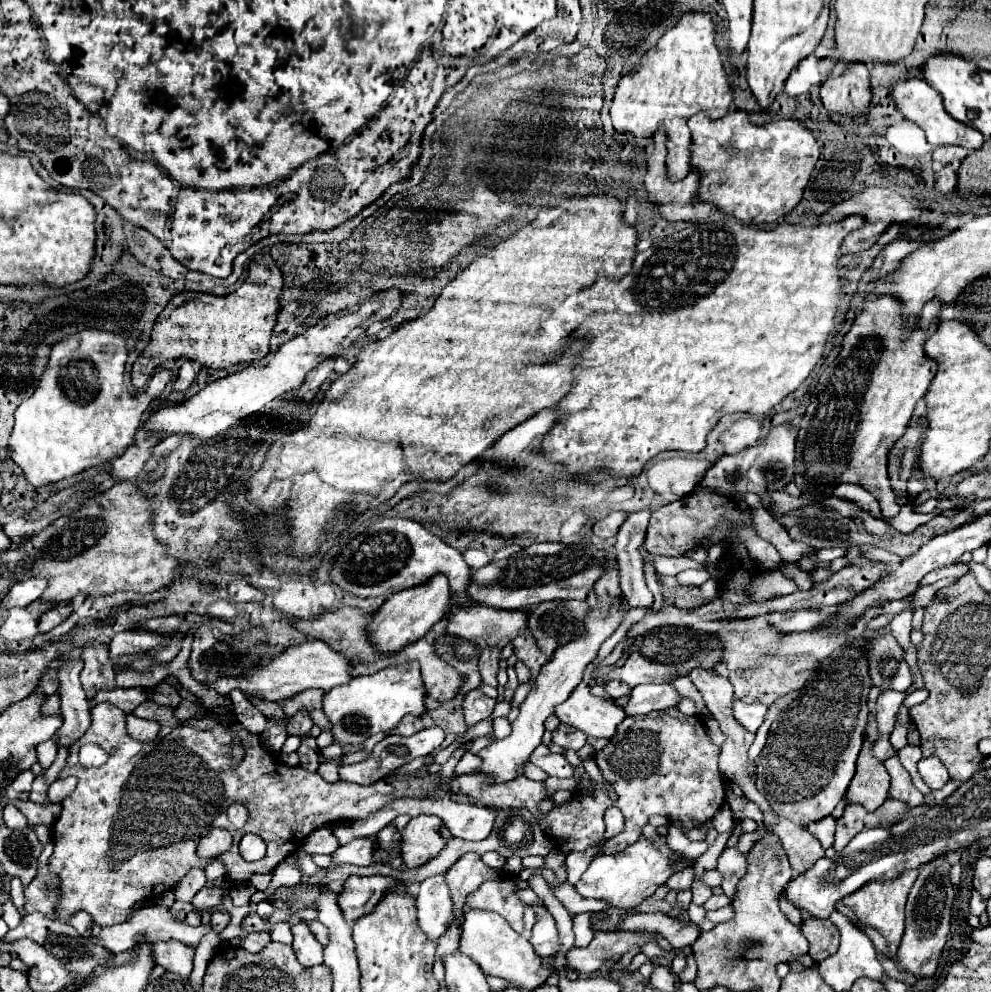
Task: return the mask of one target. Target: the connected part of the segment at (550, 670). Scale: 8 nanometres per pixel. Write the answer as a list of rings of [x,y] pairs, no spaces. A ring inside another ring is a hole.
[[[622,602],[622,606],[612,606],[604,620],[598,616],[598,610],[592,610],[588,614],[586,634],[582,634],[574,642],[558,648],[554,658],[542,666],[530,694],[526,696],[526,700],[518,708],[518,718],[512,722],[510,736],[502,738],[502,740],[494,740],[490,746],[486,746],[478,752],[478,756],[482,756],[482,768],[478,768],[478,772],[490,772],[490,776],[494,776],[494,780],[514,780],[514,776],[524,774],[524,766],[528,764],[530,754],[536,750],[536,746],[542,744],[544,720],[554,712],[554,708],[558,704],[568,700],[572,690],[582,682],[584,668],[596,658],[600,644],[620,626],[620,622],[628,610],[630,610],[628,604]]]

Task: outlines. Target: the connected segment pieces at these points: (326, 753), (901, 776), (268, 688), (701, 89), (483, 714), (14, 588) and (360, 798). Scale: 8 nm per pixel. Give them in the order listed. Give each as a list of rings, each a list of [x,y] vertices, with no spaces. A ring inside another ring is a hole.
[[[332,744],[332,746],[328,746],[328,748],[324,748],[324,750],[320,750],[320,754],[326,758],[326,760],[336,760],[338,764],[342,762],[342,756],[344,756],[344,752],[342,752],[342,748],[340,748],[340,744]]]
[[[892,756],[884,762],[890,778],[892,778],[892,784],[890,784],[890,798],[894,800],[902,800],[906,806],[914,808],[914,806],[920,806],[922,800],[924,800],[924,794],[918,792],[912,784],[912,778],[910,774],[904,770],[904,766],[900,764],[898,756]]]
[[[306,640],[302,644],[288,646],[282,654],[274,656],[272,662],[266,666],[250,668],[250,672],[242,672],[242,676],[220,676],[218,680],[214,680],[214,684],[206,686],[214,688],[220,696],[228,696],[232,690],[238,688],[246,696],[252,696],[256,700],[280,702],[310,688],[320,688],[322,692],[330,692],[334,686],[348,684],[350,680],[352,680],[350,662],[342,654],[334,652],[322,640]]]
[[[684,14],[674,28],[670,28],[658,44],[648,50],[640,58],[640,68],[634,74],[626,74],[614,92],[614,100],[610,106],[610,118],[612,126],[618,134],[624,136],[642,136],[652,138],[654,132],[662,126],[668,136],[668,160],[666,160],[666,174],[670,174],[672,180],[682,180],[690,172],[690,130],[686,126],[688,118],[704,112],[706,116],[712,116],[712,120],[722,118],[728,112],[728,106],[732,102],[732,88],[728,86],[728,76],[722,66],[720,50],[714,44],[714,22],[708,14]]]
[[[472,690],[464,698],[464,718],[468,726],[486,720],[492,714],[496,699],[486,696],[482,690]]]
[[[28,576],[16,584],[10,586],[10,590],[6,592],[4,600],[2,600],[2,606],[6,610],[10,608],[24,608],[28,604],[32,604],[34,600],[40,598],[40,594],[44,592],[46,588],[46,580],[44,578],[34,578],[34,576]]]
[[[144,702],[140,704],[132,714],[138,718],[148,718],[160,722],[162,728],[172,728],[166,734],[160,734],[152,742],[136,742],[126,734],[126,714],[108,704],[96,704],[92,710],[92,726],[88,732],[70,748],[70,756],[66,760],[64,770],[60,772],[60,778],[74,774],[78,778],[76,790],[64,798],[62,802],[62,814],[58,822],[52,828],[52,842],[54,842],[54,852],[48,860],[48,870],[54,872],[60,878],[60,890],[62,890],[62,900],[58,904],[58,918],[70,918],[72,914],[86,910],[92,914],[96,924],[118,924],[124,922],[130,916],[130,910],[146,898],[160,896],[166,890],[172,890],[176,882],[190,870],[190,868],[204,868],[206,860],[198,858],[196,846],[202,834],[208,834],[212,828],[226,828],[232,834],[232,846],[226,852],[226,868],[232,880],[236,882],[248,882],[248,878],[256,872],[272,872],[288,854],[294,854],[304,838],[314,830],[324,824],[332,822],[342,822],[342,820],[360,820],[366,818],[368,814],[380,810],[388,802],[402,798],[402,796],[436,796],[436,774],[428,774],[424,778],[416,776],[400,776],[396,778],[384,778],[378,780],[370,786],[358,786],[350,784],[344,780],[338,780],[336,784],[328,784],[322,780],[320,774],[312,774],[304,770],[302,766],[290,768],[272,754],[262,748],[262,742],[258,736],[252,736],[240,722],[234,724],[234,728],[218,728],[218,722],[212,718],[206,718],[202,722],[178,722],[174,718],[174,712],[168,708],[162,708],[154,702]],[[240,738],[242,746],[246,750],[246,756],[240,766],[232,768],[230,766],[230,748],[232,740]],[[86,742],[98,744],[106,754],[108,760],[98,766],[98,768],[86,768],[78,762],[78,748]],[[132,744],[142,744],[138,752],[132,754]],[[232,802],[240,802],[248,808],[250,820],[246,822],[244,828],[236,830],[228,816],[226,808]],[[244,834],[256,834],[260,836],[268,850],[266,856],[258,862],[246,862],[240,852],[238,844]]]

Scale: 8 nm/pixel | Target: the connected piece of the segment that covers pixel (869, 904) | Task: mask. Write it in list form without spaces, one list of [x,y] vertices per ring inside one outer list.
[[[910,870],[910,872],[904,872],[898,880],[892,880],[892,882],[870,882],[864,888],[860,888],[858,892],[846,896],[846,900],[842,900],[856,914],[856,918],[860,922],[878,930],[884,936],[884,940],[888,944],[888,954],[892,958],[896,956],[896,950],[900,946],[902,932],[904,932],[904,904],[906,904],[910,888],[912,888],[917,877],[918,870]]]

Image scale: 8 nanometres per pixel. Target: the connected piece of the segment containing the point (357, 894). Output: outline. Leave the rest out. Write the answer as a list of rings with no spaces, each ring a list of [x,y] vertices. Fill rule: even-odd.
[[[350,876],[346,880],[346,888],[342,894],[338,894],[338,904],[344,912],[344,918],[350,920],[350,924],[366,914],[370,914],[376,904],[398,884],[394,876]]]

